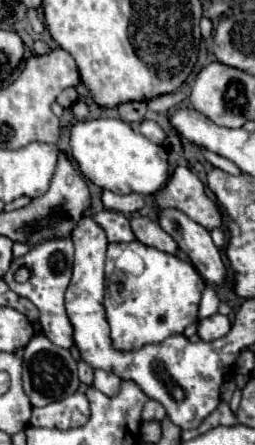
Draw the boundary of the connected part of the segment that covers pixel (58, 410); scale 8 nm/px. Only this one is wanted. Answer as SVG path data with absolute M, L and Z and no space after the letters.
M76 391L74 395L54 401L46 407L34 407L30 425L48 427L48 429L72 429L80 427L90 417L90 405L84 393Z

